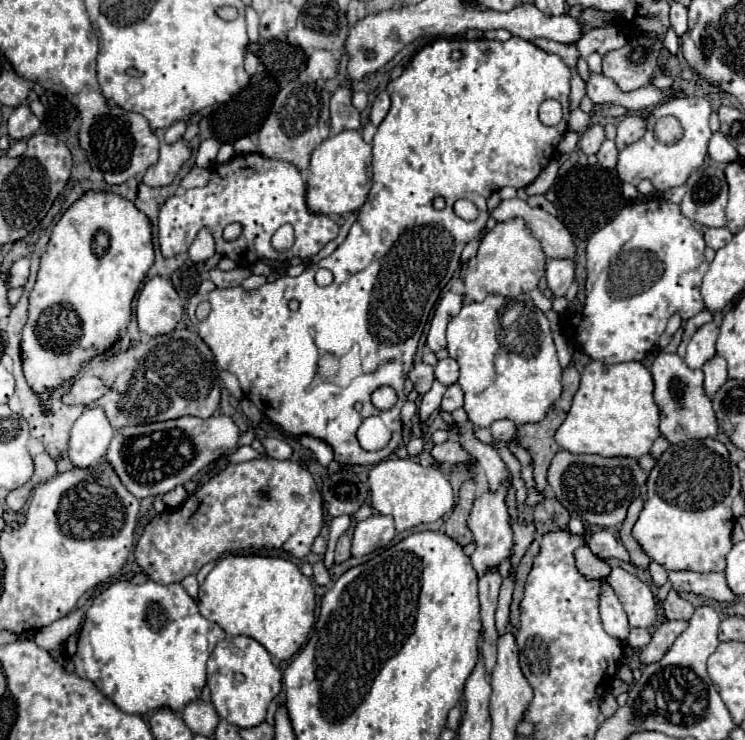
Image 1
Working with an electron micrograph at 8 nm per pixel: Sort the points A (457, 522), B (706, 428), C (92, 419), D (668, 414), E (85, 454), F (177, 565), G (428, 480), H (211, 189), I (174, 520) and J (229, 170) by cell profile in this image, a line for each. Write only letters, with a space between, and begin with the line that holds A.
A
B D
C E
F I
G
H J

